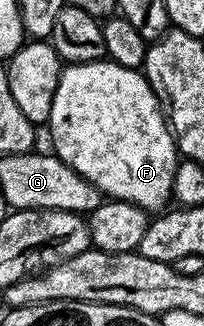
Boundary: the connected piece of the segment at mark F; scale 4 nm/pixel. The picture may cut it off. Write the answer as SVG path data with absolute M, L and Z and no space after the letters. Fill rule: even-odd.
M106 58L87 64L68 63L59 75L57 90L53 94L50 128L54 155L93 182L104 197L124 200L148 210L162 209L162 204L172 199L171 186L177 163L175 137L142 71L126 68Z

